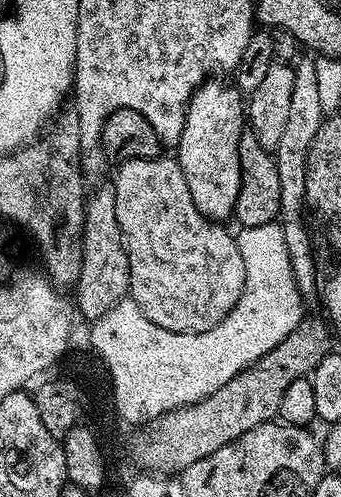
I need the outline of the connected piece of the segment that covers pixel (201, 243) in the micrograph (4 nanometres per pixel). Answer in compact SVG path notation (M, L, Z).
M178 158L127 159L125 162L118 164L117 170L119 172L115 175L113 188L115 190L117 225L120 226L124 251L128 257L129 298L138 305L141 313L145 313L145 317L149 317L149 321L153 321L153 325L157 325L161 329L181 333L182 331L208 331L210 327L216 327L235 308L241 293L245 289L245 261L241 257L238 238L234 234L230 235L223 228L226 226L222 222L206 219L197 209L197 205L193 205L193 197L189 197L189 185L185 181L183 170L179 168Z

